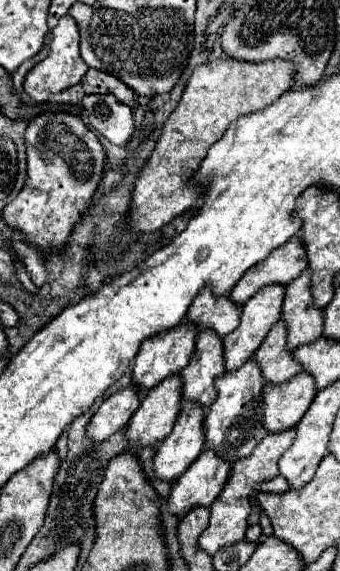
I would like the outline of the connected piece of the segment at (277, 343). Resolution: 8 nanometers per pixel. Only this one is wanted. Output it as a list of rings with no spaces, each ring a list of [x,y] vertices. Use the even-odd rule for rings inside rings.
[[[275,324],[263,344],[253,354],[253,360],[261,368],[261,376],[271,384],[285,384],[295,374],[301,372],[297,364],[293,364],[293,354],[285,352],[285,324]]]

